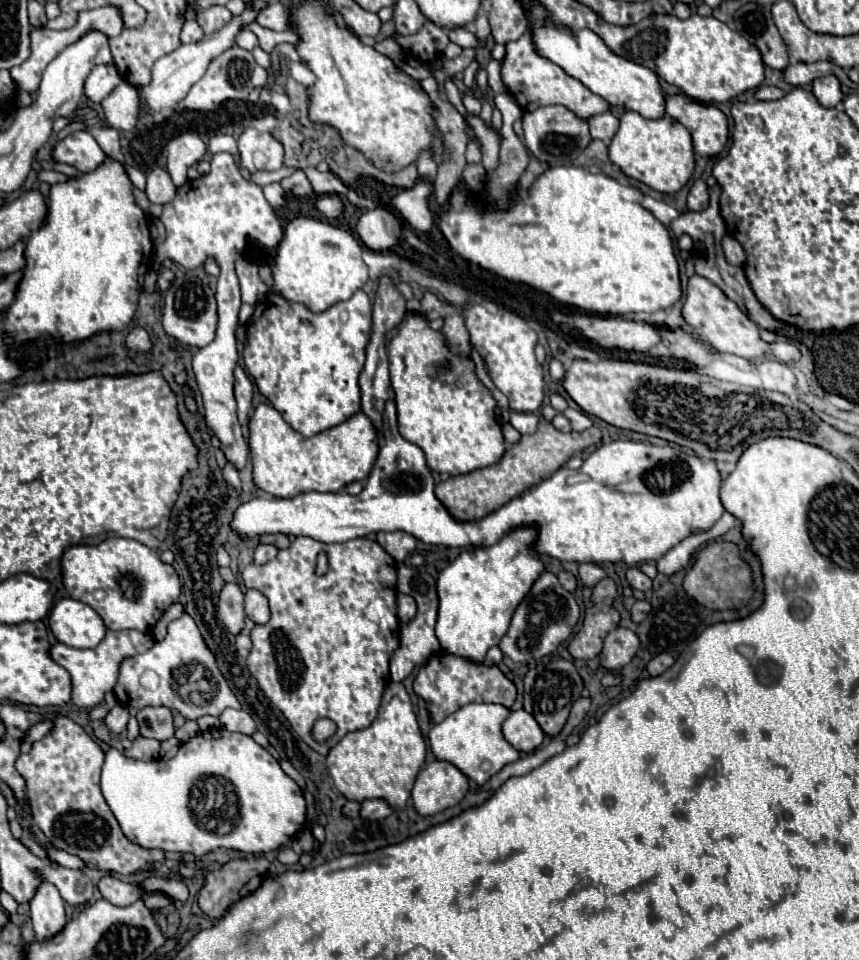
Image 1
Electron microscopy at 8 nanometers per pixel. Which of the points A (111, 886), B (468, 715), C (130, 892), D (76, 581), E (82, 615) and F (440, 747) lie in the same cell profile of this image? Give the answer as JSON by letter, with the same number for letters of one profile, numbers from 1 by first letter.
{"A":1,"B":2,"C":1,"D":3,"E":4,"F":2}

